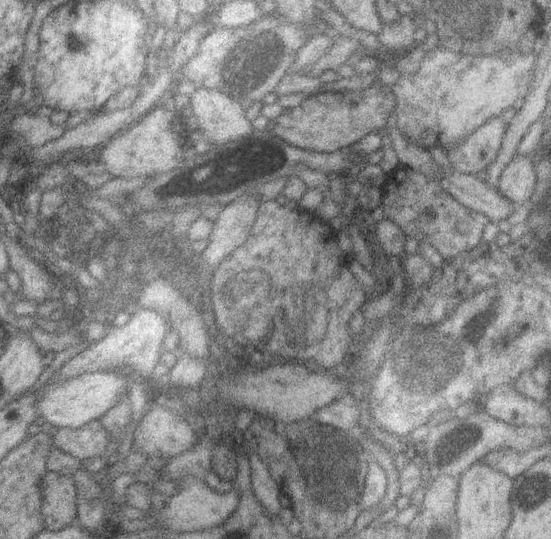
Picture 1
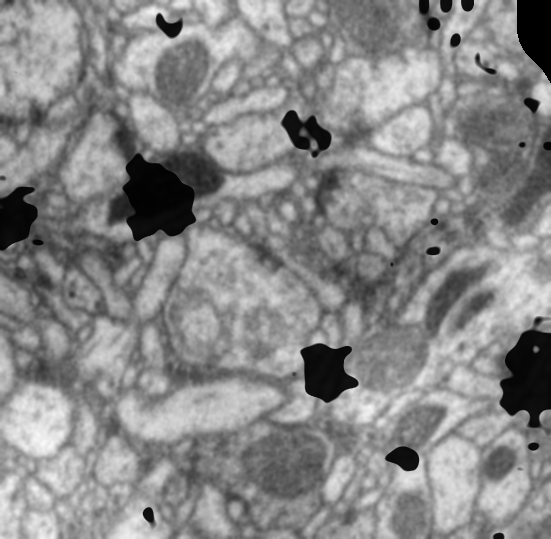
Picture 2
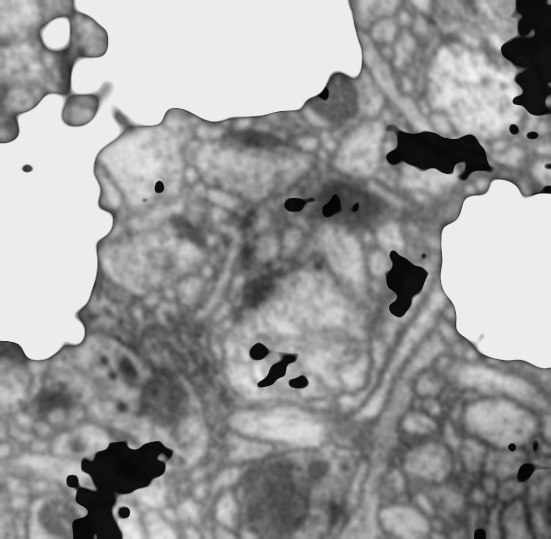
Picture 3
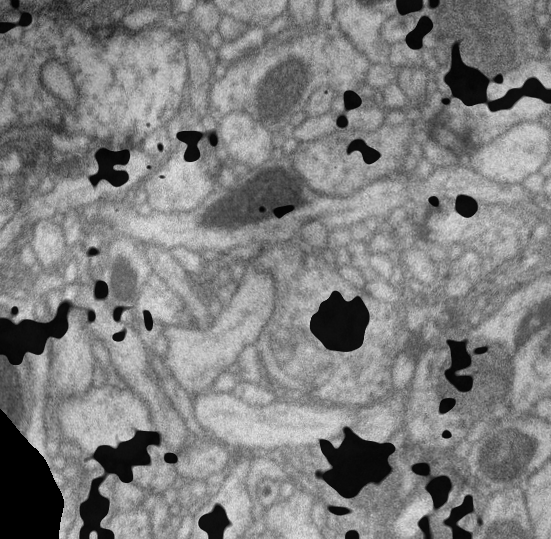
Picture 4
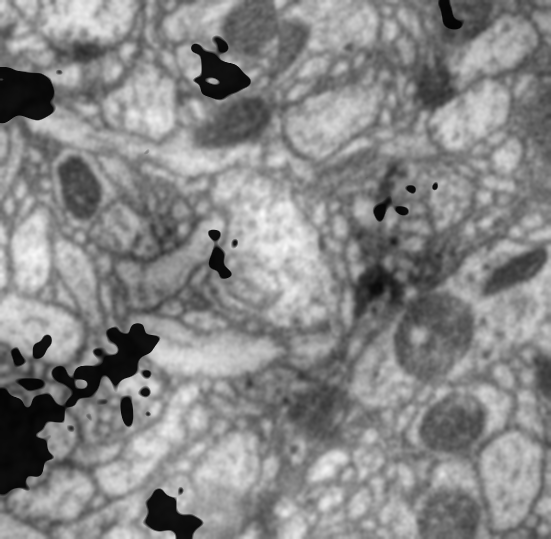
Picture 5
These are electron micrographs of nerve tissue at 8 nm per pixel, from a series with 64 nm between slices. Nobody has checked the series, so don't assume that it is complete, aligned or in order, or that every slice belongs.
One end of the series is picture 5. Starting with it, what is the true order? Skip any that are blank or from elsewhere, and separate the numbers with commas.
5, 4, 2, 1, 3

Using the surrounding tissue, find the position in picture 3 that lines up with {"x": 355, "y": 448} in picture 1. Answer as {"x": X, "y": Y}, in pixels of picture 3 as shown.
{"x": 244, "y": 480}

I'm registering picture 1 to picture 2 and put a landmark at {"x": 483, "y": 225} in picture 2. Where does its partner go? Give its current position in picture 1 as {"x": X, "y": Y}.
{"x": 527, "y": 257}

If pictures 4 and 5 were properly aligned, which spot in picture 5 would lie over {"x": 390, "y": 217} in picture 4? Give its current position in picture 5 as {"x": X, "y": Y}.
{"x": 353, "y": 177}

